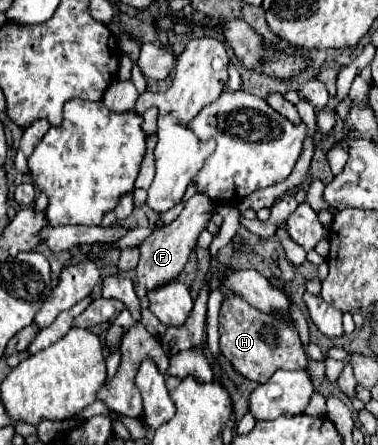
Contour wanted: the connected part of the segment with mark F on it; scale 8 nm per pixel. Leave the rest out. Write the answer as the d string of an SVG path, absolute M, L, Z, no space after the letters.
M194 194L182 214L168 226L156 230L152 236L148 236L142 244L140 244L140 264L136 268L136 294L140 298L140 304L142 308L148 306L148 300L146 300L146 292L160 286L160 284L166 284L170 280L174 280L180 270L184 268L188 256L190 256L190 250L196 246L196 238L200 234L200 230L206 228L208 224L208 218L210 218L210 206L212 206L212 200L208 196L202 196L202 194Z

